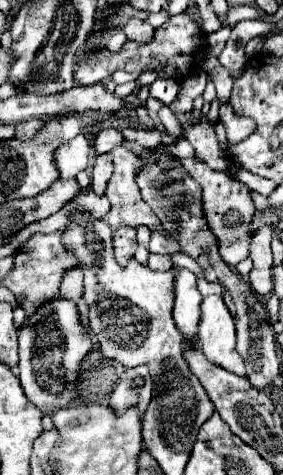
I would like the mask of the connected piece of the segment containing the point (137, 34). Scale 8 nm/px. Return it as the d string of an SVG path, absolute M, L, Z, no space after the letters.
M129 19L123 27L125 35L137 43L149 43L153 33L155 33L155 27L151 27L149 23L141 21L141 19Z

